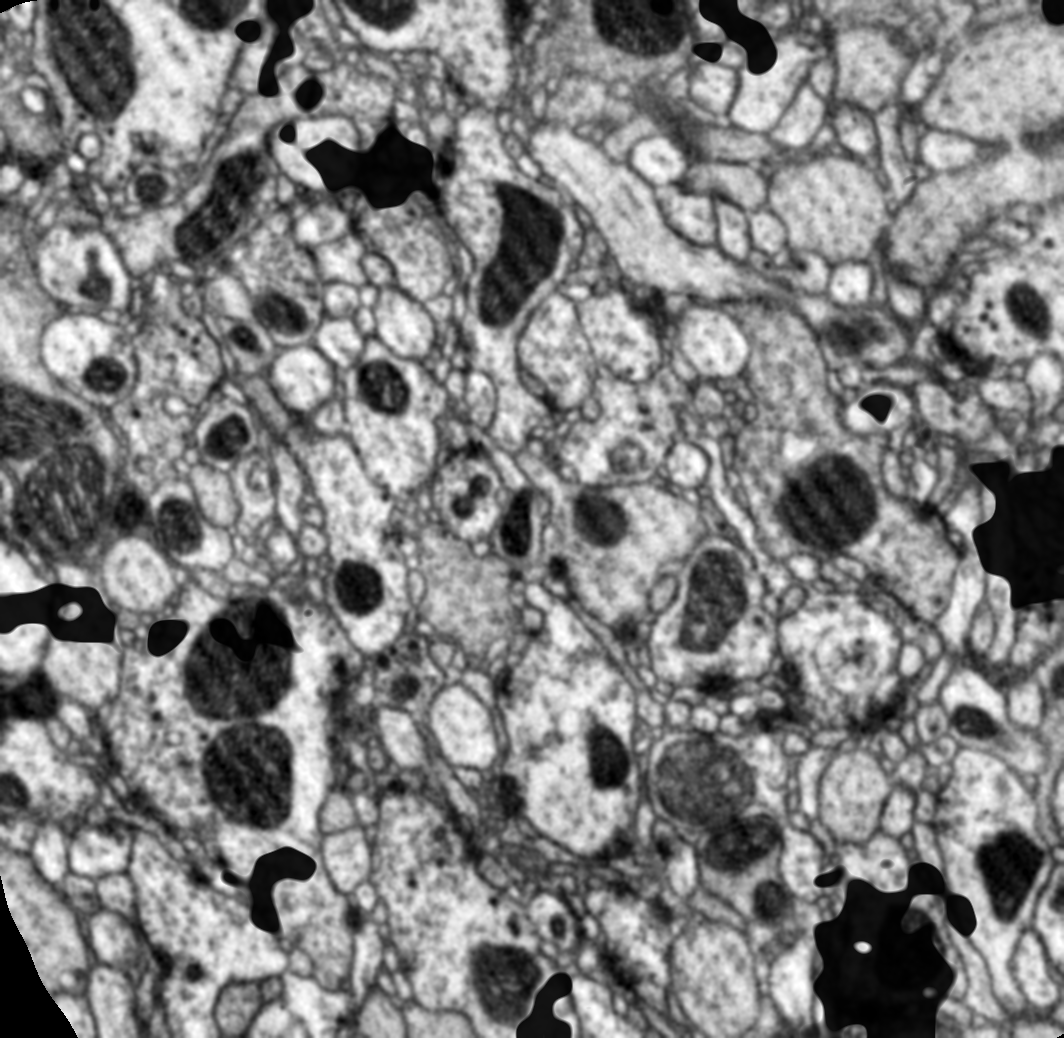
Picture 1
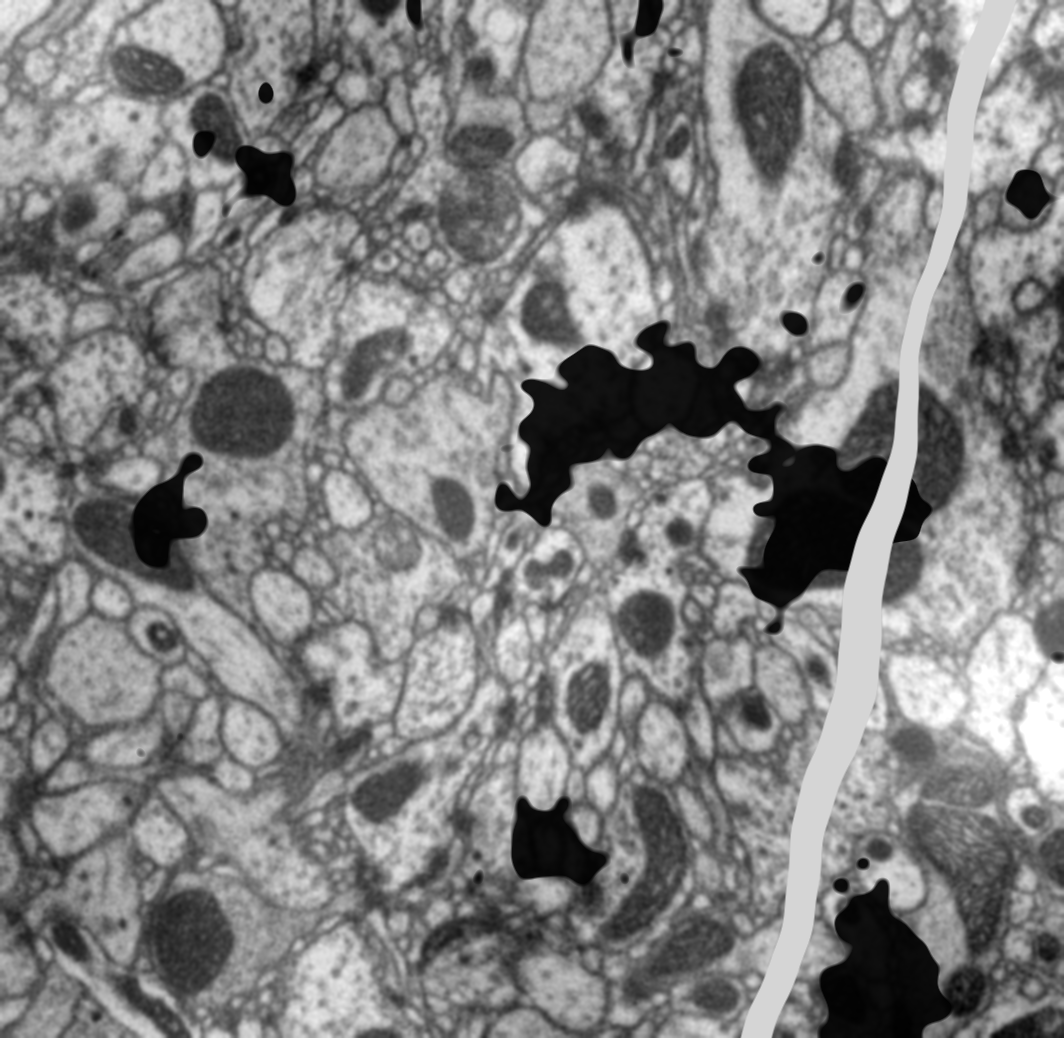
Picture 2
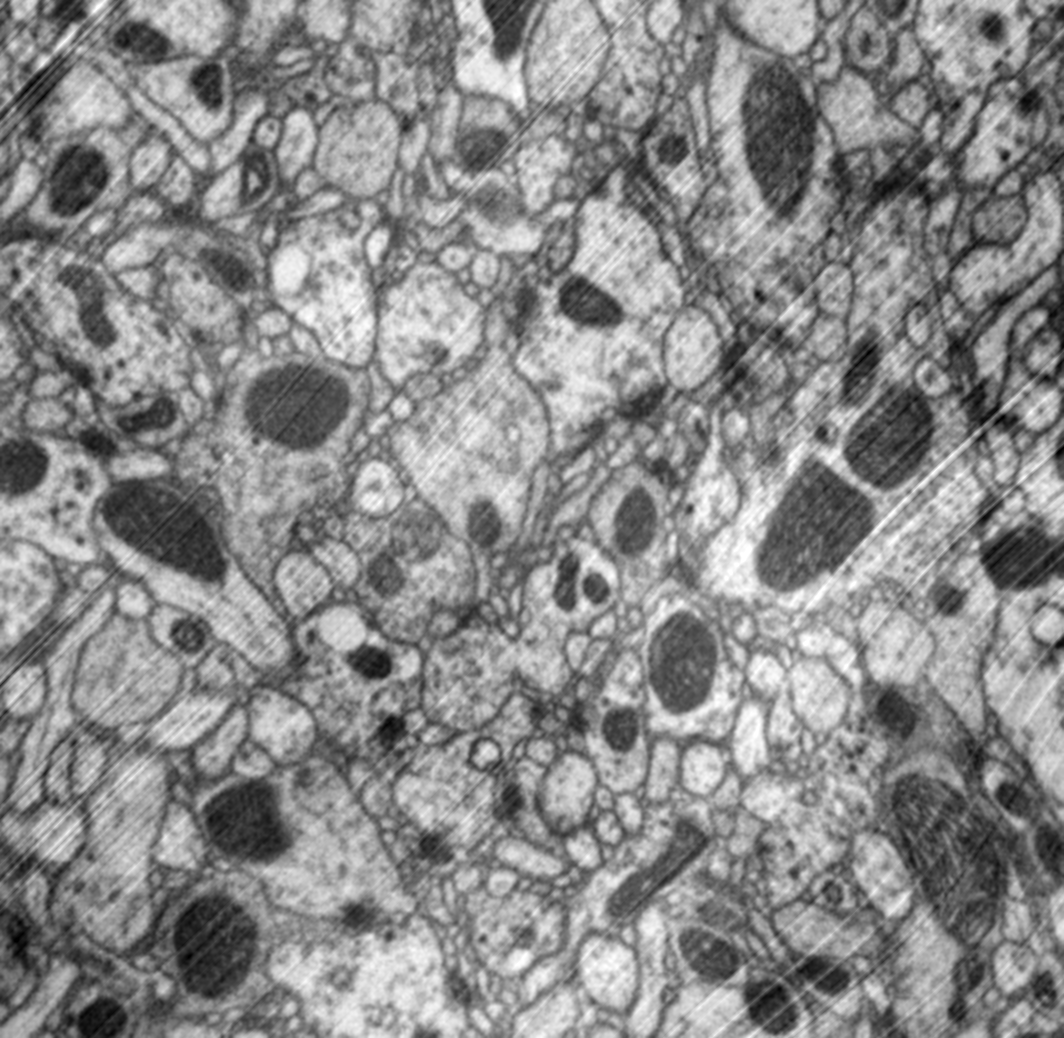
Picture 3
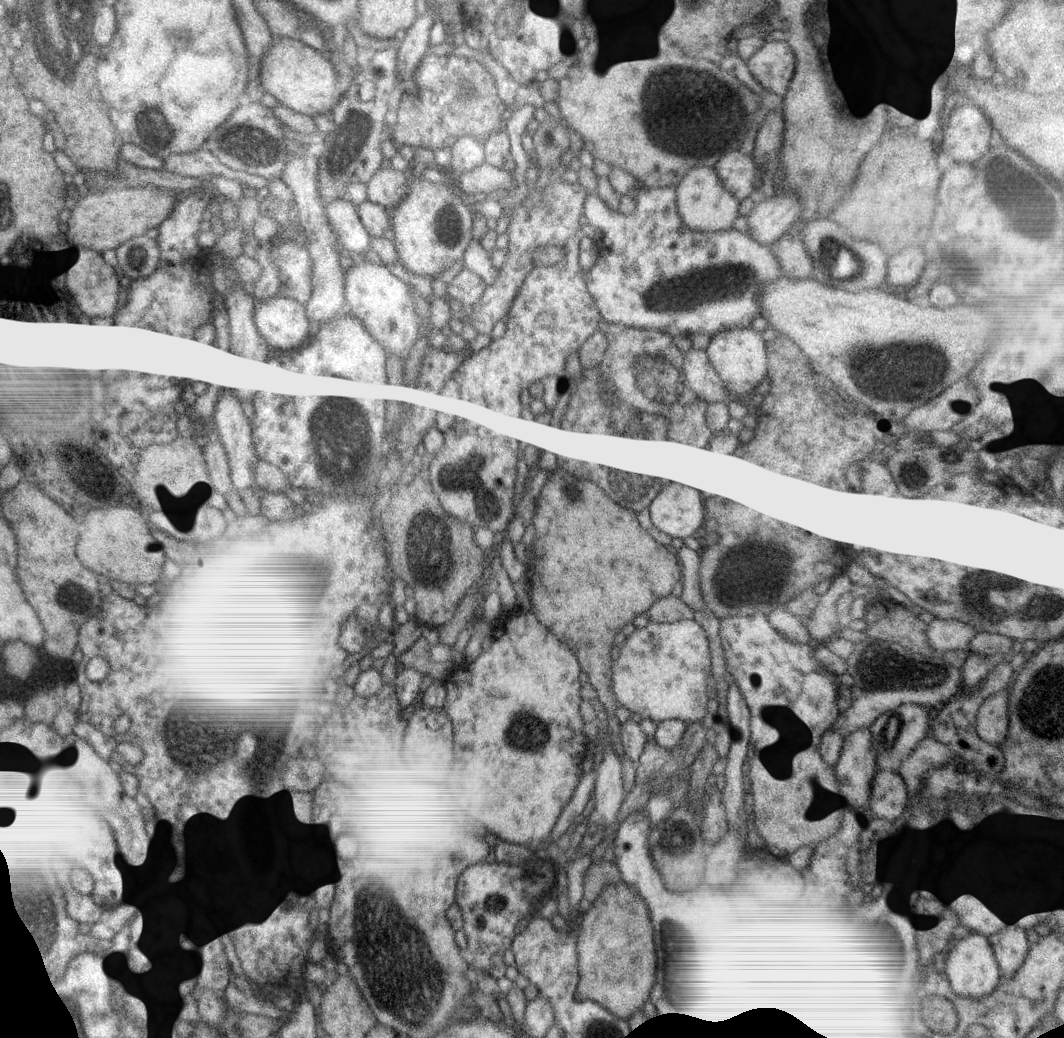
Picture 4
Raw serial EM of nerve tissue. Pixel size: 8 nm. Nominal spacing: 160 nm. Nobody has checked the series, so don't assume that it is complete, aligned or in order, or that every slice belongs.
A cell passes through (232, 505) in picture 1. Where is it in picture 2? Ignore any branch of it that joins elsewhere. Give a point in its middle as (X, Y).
(779, 682)

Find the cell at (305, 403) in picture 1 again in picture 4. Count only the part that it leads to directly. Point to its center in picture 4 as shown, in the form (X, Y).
(281, 322)

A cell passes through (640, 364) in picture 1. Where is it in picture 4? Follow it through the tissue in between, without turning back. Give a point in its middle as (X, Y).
(647, 272)

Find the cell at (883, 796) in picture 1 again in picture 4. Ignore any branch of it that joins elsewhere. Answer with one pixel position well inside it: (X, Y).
(796, 804)

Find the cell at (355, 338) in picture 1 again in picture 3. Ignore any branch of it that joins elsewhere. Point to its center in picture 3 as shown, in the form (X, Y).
(630, 810)

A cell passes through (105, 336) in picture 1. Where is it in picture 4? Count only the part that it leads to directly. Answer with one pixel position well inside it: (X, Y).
(94, 284)

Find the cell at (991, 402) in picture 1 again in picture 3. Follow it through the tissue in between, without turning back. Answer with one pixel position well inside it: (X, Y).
(51, 415)

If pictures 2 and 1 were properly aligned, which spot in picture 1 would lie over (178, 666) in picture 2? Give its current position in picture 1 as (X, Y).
(769, 242)

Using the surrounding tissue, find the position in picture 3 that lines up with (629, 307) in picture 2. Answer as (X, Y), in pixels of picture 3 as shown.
(649, 270)

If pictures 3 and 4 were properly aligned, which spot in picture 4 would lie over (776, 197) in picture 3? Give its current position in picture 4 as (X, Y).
(388, 914)

